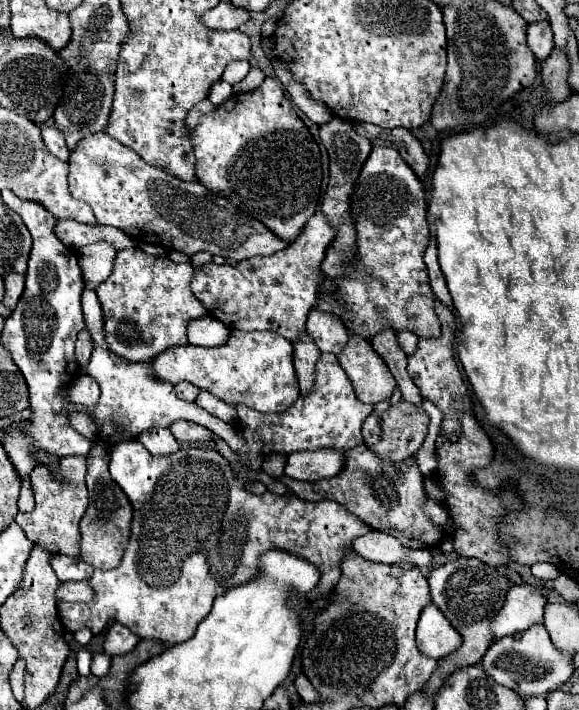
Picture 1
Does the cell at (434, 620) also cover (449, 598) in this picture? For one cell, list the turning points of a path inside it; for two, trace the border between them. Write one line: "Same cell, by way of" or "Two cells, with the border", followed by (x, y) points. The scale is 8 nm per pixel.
Two cells, with the border (432, 602), (441, 610), (441, 613), (445, 615), (449, 623), (462, 637), (461, 646), (456, 651), (438, 660)

